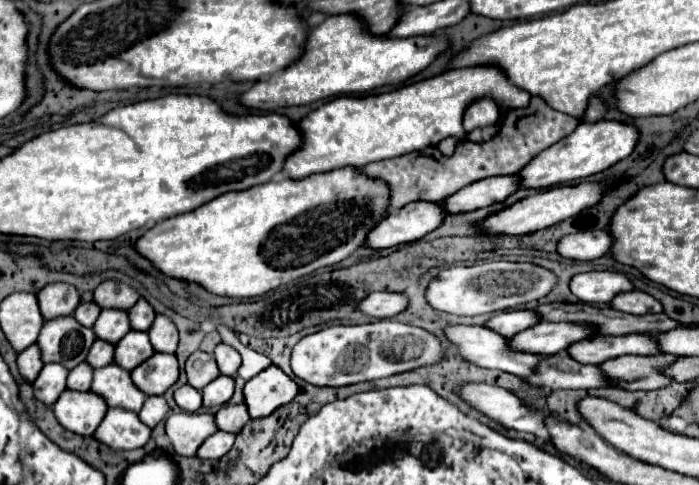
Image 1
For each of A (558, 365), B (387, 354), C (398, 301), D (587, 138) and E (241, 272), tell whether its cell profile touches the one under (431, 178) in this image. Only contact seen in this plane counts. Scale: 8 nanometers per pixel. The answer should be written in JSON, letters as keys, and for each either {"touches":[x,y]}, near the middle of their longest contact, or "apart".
{"A":"apart","B":"apart","C":"apart","D":{"touches":[558,141]},"E":{"touches":[381,181]}}

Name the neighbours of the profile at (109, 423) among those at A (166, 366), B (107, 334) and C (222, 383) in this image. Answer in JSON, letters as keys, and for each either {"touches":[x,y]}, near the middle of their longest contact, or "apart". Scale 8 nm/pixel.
{"A":"apart","B":"apart","C":"apart"}

